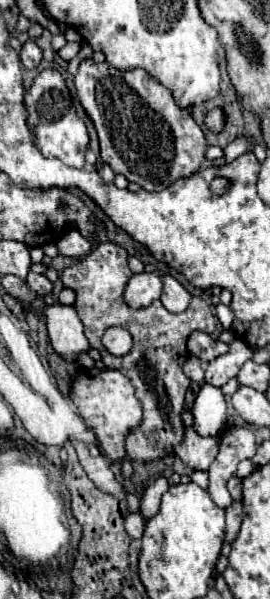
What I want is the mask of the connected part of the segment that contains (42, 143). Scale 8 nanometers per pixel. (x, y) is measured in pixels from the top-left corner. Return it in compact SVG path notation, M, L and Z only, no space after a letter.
M44 69L38 73L30 91L26 91L26 107L30 113L28 123L36 133L38 149L44 155L60 157L70 167L84 167L84 153L90 143L90 135L84 121L76 115L76 107L72 105L64 77L56 69Z

